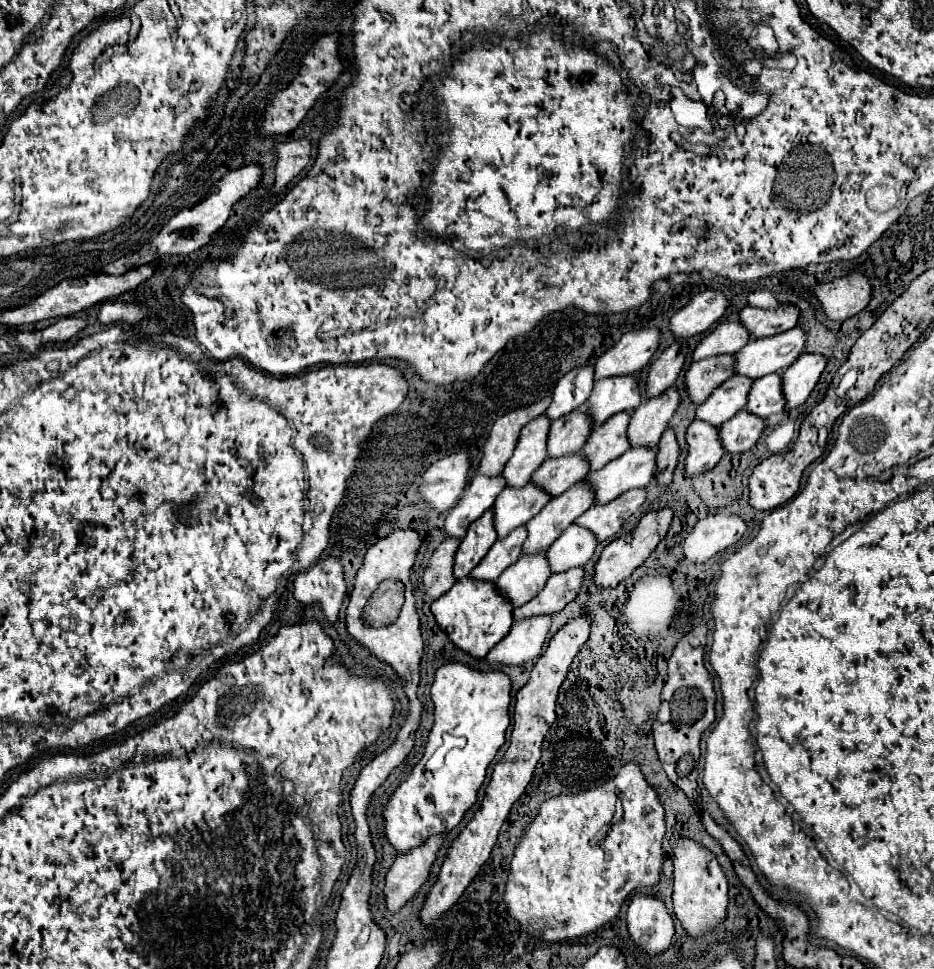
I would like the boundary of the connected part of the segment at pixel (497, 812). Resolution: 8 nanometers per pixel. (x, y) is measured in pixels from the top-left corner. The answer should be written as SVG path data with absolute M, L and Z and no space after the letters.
M586 612L580 614L578 618L568 620L548 642L548 648L538 658L538 662L534 664L532 676L526 682L526 686L522 686L518 690L516 706L514 706L514 728L512 728L510 748L506 750L500 764L494 766L492 780L488 784L486 798L482 802L480 812L474 814L474 818L460 832L460 836L454 840L454 844L450 846L450 850L446 854L446 860L440 868L440 874L438 874L438 882L430 890L428 900L426 900L424 908L420 910L420 918L422 918L424 924L434 924L434 920L438 920L444 912L448 912L448 908L452 908L452 904L460 898L460 894L468 888L472 878L478 874L480 866L488 860L500 826L504 824L512 804L524 794L524 790L526 790L526 786L528 786L528 782L534 774L534 768L540 760L542 740L544 740L546 732L550 730L550 726L556 722L558 690L560 690L568 670L570 670L570 664L572 664L574 656L584 646L584 642L588 642L590 624L592 624L592 620L590 620L590 614L586 614Z

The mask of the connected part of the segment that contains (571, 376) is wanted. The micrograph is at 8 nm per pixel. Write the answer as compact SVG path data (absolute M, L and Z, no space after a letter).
M582 366L570 370L558 380L554 388L554 400L548 406L546 416L560 418L562 414L580 408L590 398L592 386L594 386L594 366Z

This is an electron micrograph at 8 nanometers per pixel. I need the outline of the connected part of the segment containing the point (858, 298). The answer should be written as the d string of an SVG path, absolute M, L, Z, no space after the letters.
M850 274L816 286L816 296L830 320L844 322L862 312L872 298L872 284L864 274Z

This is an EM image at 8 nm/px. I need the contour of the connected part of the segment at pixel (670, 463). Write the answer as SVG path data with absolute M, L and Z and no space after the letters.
M666 428L666 432L662 434L660 442L658 442L658 470L656 470L656 480L664 486L668 486L672 482L674 470L678 466L678 456L680 456L680 446L676 440L676 434L672 428Z

